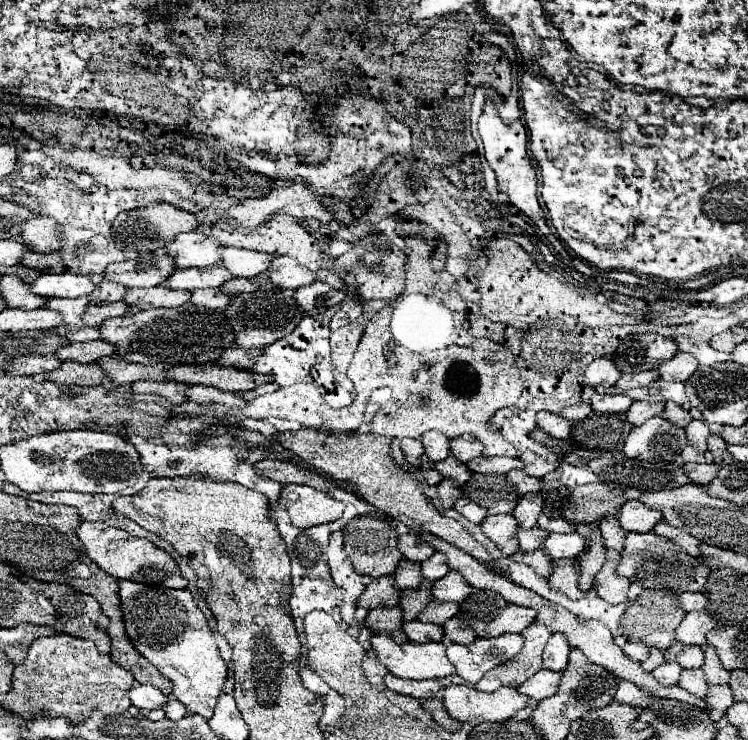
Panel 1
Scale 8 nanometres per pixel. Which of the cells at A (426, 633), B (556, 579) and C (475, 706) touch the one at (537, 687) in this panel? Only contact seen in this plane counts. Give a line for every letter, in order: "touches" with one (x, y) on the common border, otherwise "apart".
A: apart
B: apart
C: touches (523, 694)

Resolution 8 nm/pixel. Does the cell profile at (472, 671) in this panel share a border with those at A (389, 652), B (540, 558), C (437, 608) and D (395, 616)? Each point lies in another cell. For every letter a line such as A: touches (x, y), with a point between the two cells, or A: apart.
A: touches (447, 657)
B: apart
C: apart
D: apart

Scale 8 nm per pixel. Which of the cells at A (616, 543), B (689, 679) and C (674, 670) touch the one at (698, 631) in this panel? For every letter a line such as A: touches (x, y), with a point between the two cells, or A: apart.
A: apart
B: apart
C: apart

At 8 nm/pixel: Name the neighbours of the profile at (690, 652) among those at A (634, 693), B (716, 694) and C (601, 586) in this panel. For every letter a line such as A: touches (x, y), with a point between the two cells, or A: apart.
A: apart
B: apart
C: apart

